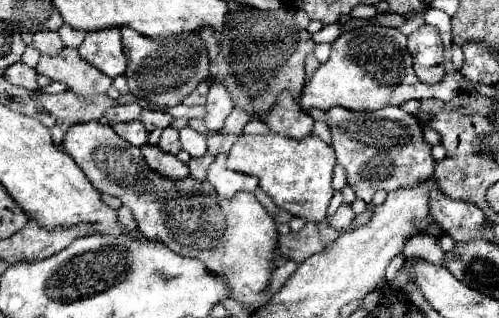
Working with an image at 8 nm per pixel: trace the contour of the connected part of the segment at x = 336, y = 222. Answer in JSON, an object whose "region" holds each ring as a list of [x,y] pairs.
{"region":[[[342,204],[342,206],[336,210],[336,214],[334,214],[332,218],[328,218],[328,224],[334,226],[336,230],[344,230],[344,228],[352,222],[352,218],[354,218],[352,206],[350,206],[350,204]]]}

